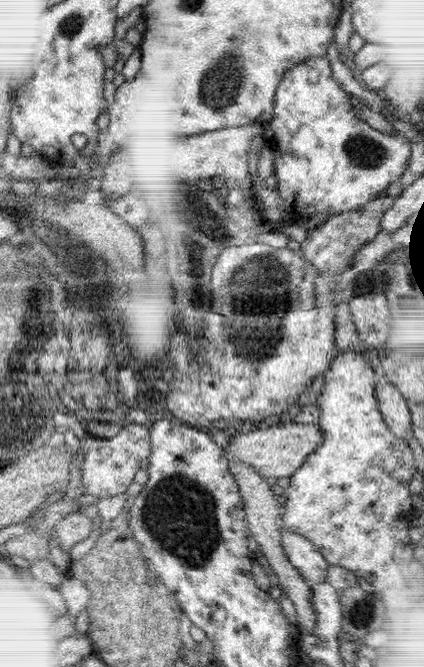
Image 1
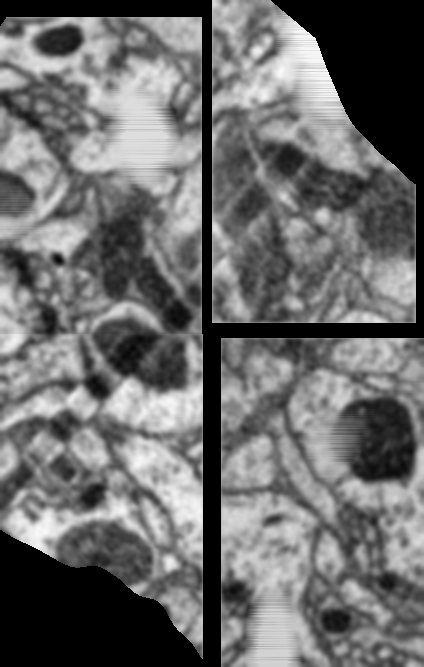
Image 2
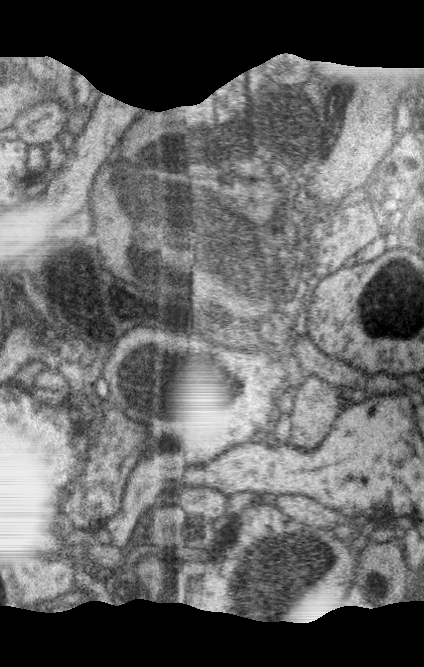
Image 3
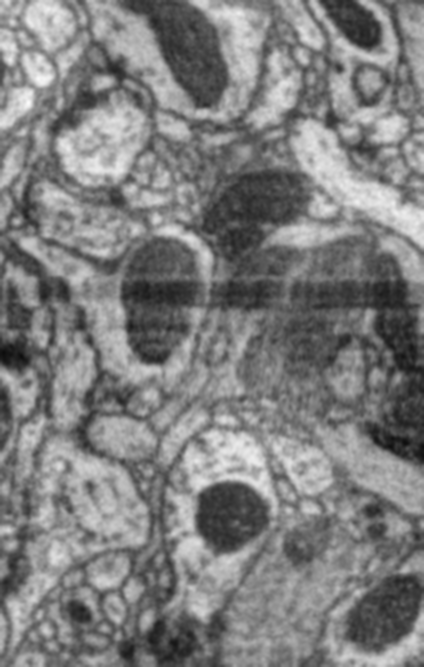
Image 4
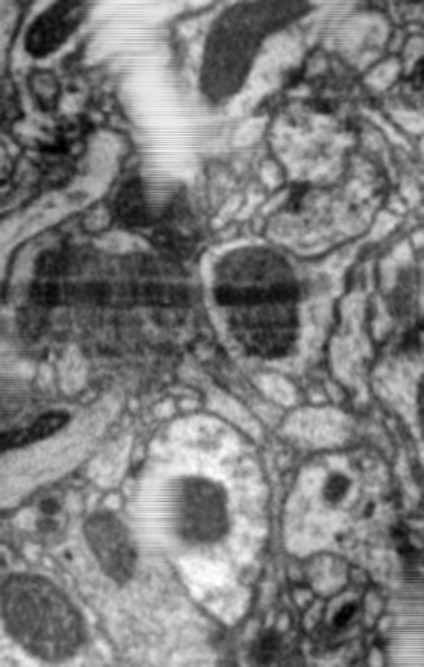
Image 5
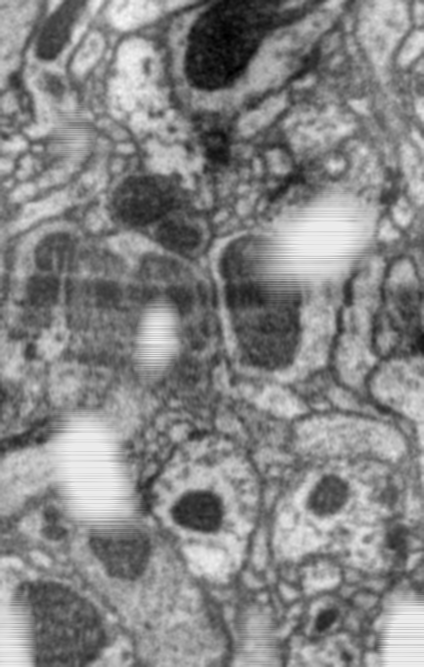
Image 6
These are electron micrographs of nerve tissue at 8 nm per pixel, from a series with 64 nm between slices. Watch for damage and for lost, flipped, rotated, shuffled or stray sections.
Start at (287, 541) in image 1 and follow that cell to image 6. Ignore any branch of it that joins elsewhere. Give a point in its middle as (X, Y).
(320, 576)

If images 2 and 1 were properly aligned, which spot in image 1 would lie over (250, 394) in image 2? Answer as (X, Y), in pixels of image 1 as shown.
(220, 402)

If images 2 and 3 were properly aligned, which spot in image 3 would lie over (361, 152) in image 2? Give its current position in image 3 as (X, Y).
(223, 95)

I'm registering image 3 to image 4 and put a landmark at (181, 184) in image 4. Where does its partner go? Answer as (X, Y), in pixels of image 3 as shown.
(61, 360)

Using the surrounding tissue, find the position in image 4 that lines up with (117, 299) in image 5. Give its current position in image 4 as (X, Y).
(301, 301)

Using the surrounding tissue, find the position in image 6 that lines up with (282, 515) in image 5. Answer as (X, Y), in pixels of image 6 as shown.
(272, 516)

